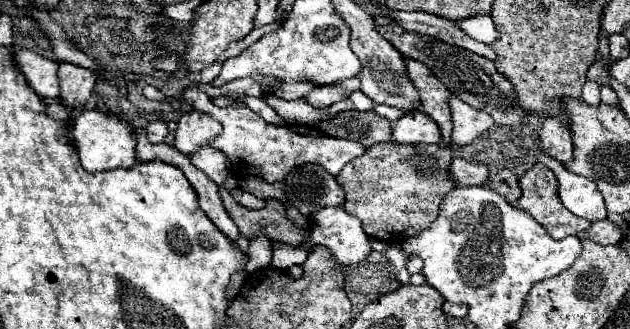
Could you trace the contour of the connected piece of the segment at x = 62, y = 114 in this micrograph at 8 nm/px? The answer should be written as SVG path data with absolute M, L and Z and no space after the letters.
M59 102L47 105L47 115L57 121L67 121L70 117L71 110L64 108Z

